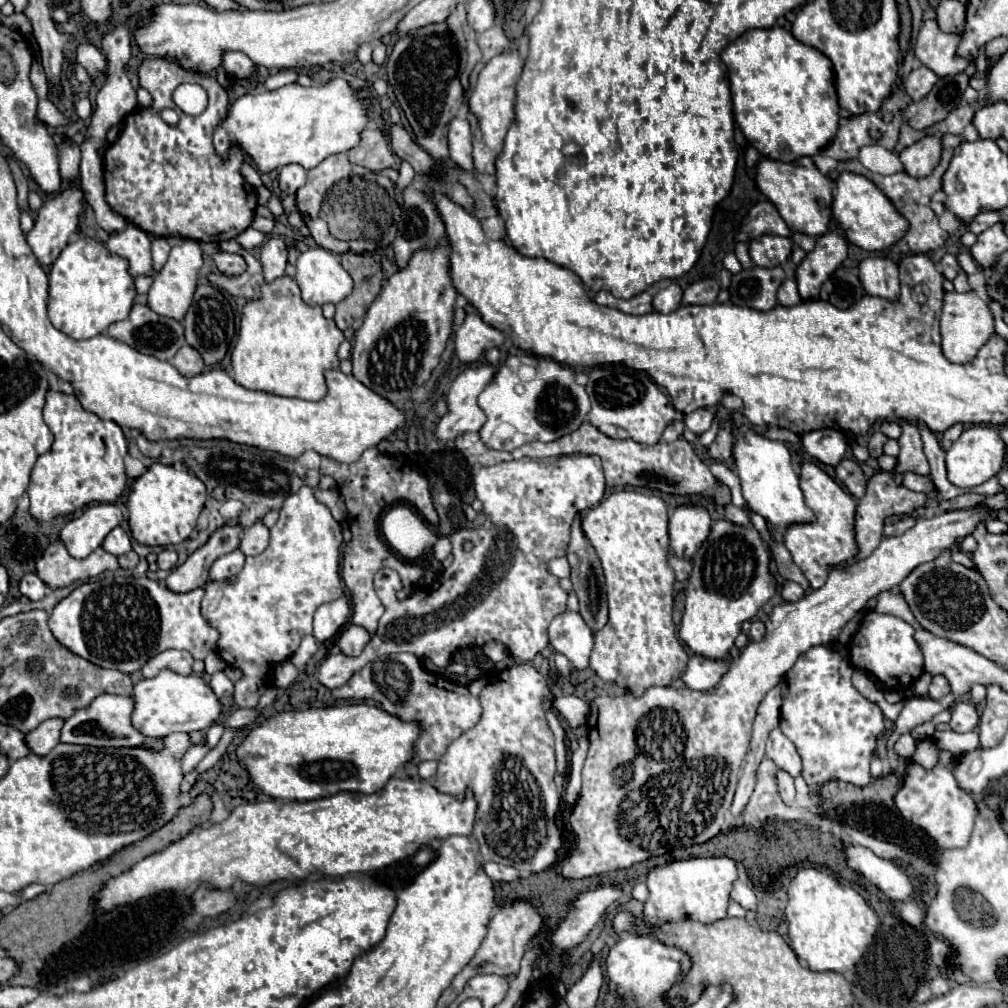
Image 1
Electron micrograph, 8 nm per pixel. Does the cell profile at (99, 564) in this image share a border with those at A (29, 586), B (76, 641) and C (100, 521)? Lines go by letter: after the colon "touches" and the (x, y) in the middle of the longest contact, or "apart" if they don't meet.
A: touches (42, 581)
B: touches (91, 579)
C: touches (76, 557)

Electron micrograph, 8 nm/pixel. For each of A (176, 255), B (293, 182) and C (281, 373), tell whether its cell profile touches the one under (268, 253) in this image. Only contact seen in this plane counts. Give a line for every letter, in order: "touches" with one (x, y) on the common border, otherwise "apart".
A: apart
B: apart
C: touches (275, 280)

